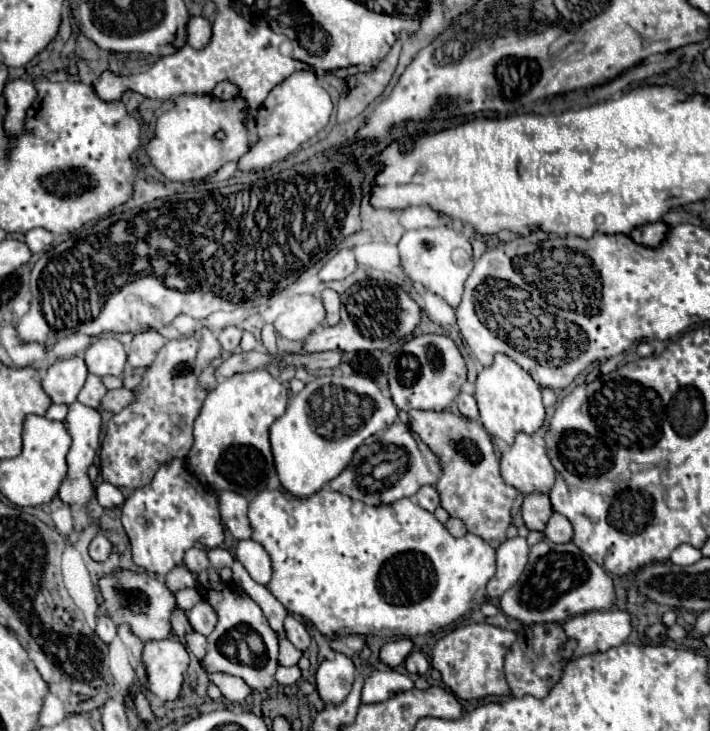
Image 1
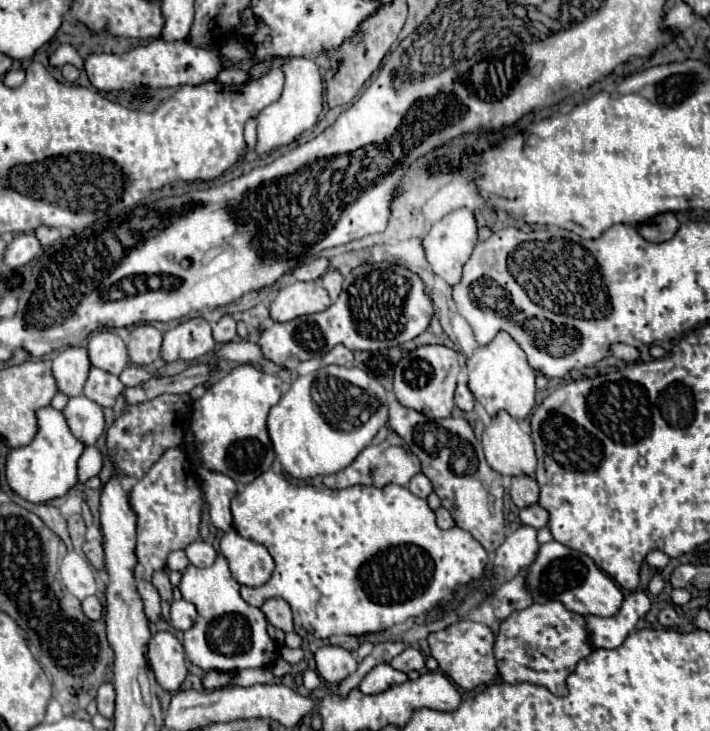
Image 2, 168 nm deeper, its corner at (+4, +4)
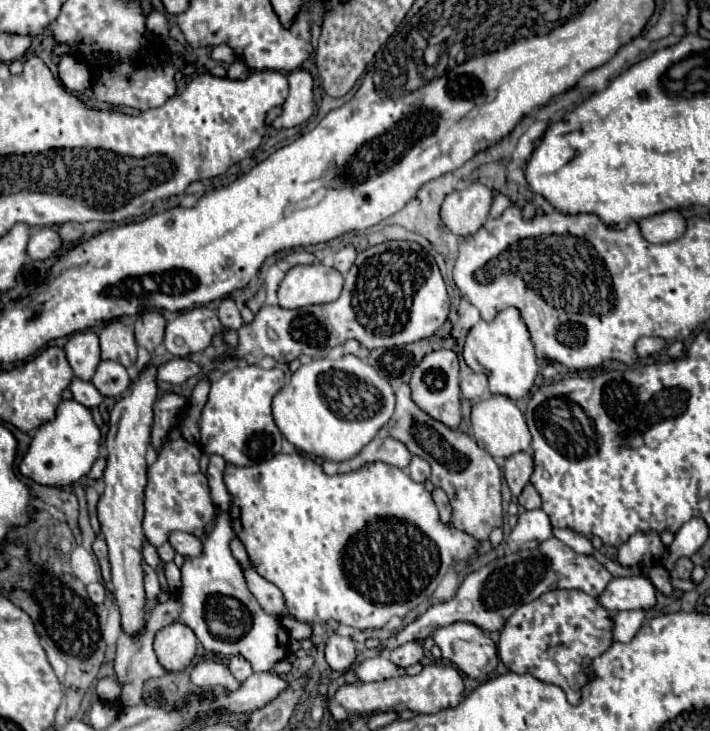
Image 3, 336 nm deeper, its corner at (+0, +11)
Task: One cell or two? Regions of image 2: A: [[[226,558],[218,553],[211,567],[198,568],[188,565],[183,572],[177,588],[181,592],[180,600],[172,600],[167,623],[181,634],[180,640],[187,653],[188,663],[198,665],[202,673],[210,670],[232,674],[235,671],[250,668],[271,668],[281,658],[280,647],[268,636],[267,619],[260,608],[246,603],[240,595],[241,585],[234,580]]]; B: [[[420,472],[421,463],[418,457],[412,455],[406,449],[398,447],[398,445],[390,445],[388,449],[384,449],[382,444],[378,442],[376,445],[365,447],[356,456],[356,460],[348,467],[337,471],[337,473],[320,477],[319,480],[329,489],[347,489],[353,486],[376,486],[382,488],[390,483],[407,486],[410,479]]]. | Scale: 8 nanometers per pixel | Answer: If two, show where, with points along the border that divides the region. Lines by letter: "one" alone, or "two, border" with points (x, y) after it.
A: two, border (181, 598), (193, 605), (196, 614), (191, 625), (180, 633)
B: one

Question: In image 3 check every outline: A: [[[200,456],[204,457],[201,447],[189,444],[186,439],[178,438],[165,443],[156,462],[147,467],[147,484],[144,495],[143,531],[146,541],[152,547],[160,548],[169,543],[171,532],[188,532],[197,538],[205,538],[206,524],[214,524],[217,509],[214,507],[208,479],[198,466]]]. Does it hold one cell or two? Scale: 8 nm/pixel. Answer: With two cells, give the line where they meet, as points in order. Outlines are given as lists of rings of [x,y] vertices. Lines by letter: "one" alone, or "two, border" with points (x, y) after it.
A: one

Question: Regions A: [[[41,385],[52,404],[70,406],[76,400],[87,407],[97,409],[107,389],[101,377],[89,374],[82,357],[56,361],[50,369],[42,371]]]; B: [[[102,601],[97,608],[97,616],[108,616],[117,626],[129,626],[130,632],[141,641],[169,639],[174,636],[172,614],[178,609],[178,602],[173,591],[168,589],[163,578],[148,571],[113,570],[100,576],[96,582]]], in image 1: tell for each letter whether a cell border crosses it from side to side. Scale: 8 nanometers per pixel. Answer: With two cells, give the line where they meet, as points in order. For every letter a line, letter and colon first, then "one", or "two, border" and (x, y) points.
A: two, border (88, 373), (76, 396), (77, 399)
B: one

